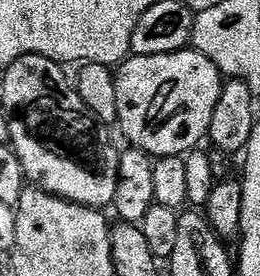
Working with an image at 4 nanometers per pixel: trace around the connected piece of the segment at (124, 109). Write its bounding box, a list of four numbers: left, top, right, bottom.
[115,49,225,157]

